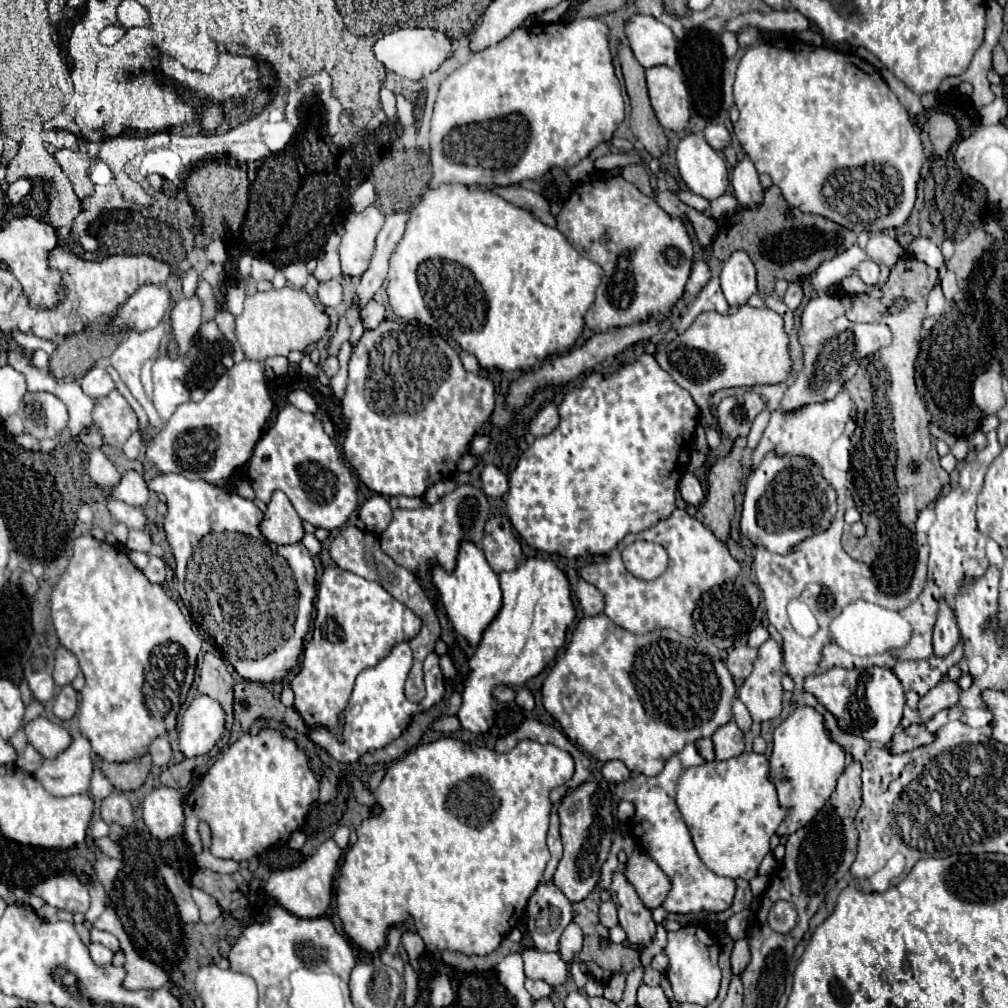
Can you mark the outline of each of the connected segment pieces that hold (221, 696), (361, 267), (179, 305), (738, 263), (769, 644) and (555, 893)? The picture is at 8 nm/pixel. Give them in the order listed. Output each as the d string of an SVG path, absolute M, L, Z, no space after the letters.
M214 652L214 654L204 654L202 656L202 668L200 668L200 678L198 678L198 692L206 694L214 700L220 702L224 714L226 714L226 728L232 728L232 676L224 664L224 658Z
M374 206L364 208L358 214L350 214L346 220L346 234L340 242L342 274L360 278L374 254L374 242L384 226L384 214Z
M198 296L182 298L172 308L172 338L174 356L184 356L190 350L190 340L196 336L202 318L202 302Z
M734 252L720 274L722 292L730 306L742 306L756 292L756 268L746 252Z
M768 638L752 664L750 676L738 690L738 698L748 708L754 722L764 722L780 716L782 710L782 648Z
M552 882L540 884L526 906L528 934L536 950L558 950L564 928L572 922L572 904Z

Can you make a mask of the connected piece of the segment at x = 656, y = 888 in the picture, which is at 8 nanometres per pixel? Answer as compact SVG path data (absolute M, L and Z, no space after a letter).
M634 848L632 856L628 858L628 866L624 866L624 874L628 876L648 910L654 910L664 902L664 896L670 888L668 876L664 876L656 862L648 860L642 848Z

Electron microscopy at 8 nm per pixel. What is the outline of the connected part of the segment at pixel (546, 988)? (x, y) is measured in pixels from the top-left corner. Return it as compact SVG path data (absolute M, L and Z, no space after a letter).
M526 980L528 992L532 994L534 1000L540 1000L542 996L550 996L552 994L552 986L546 984L544 980Z

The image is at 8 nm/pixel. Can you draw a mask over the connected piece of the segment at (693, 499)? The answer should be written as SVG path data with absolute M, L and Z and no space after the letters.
M684 474L684 480L680 480L678 490L680 490L686 504L698 506L704 500L704 490L702 490L702 486L694 474Z

